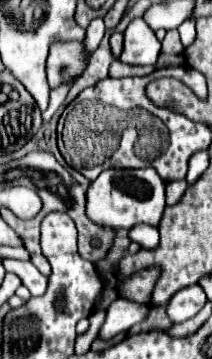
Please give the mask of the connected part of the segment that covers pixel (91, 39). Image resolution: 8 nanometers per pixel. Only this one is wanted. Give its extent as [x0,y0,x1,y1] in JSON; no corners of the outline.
[84,18,106,54]

